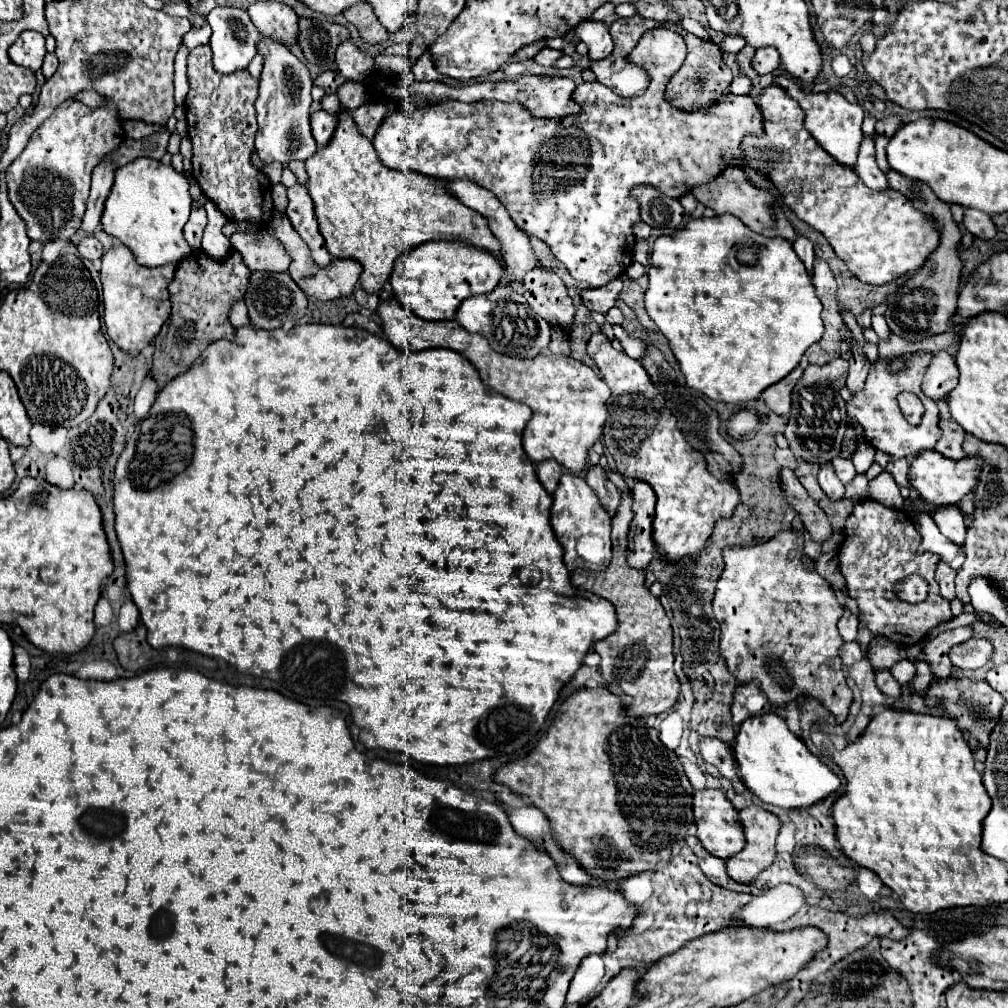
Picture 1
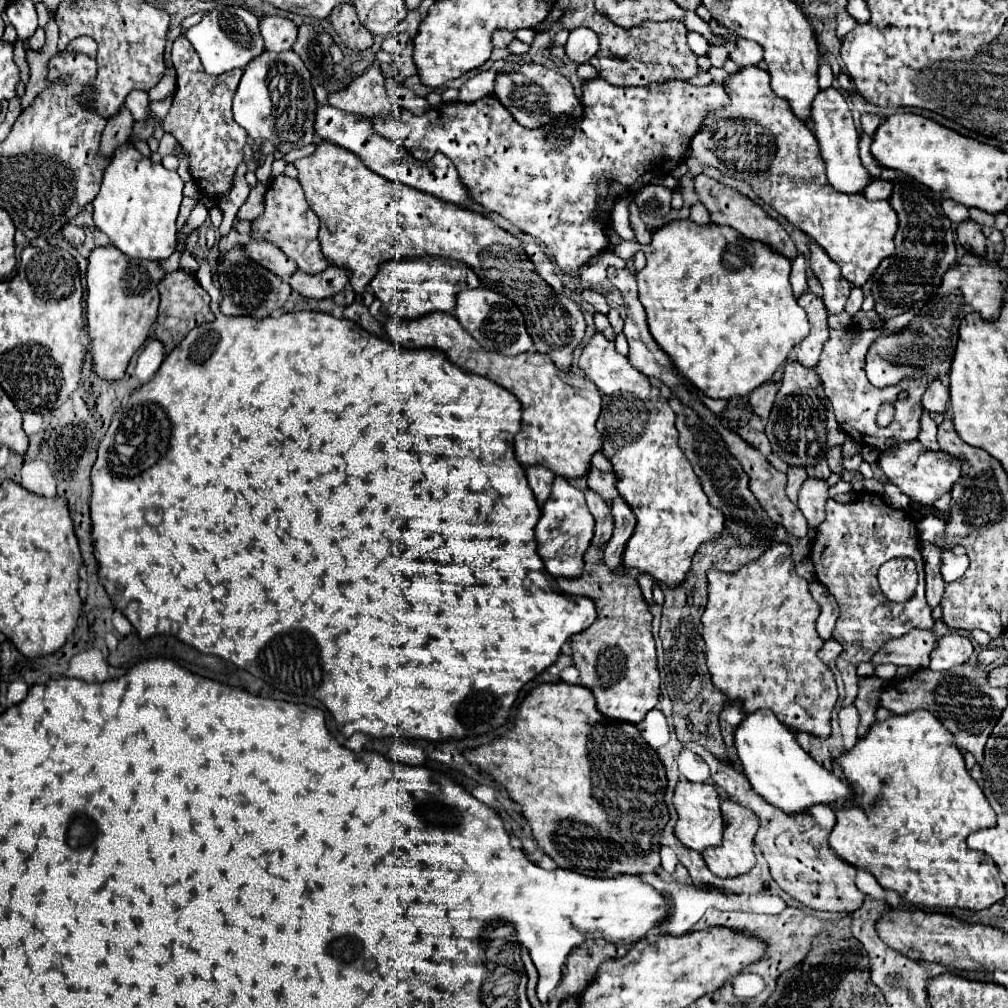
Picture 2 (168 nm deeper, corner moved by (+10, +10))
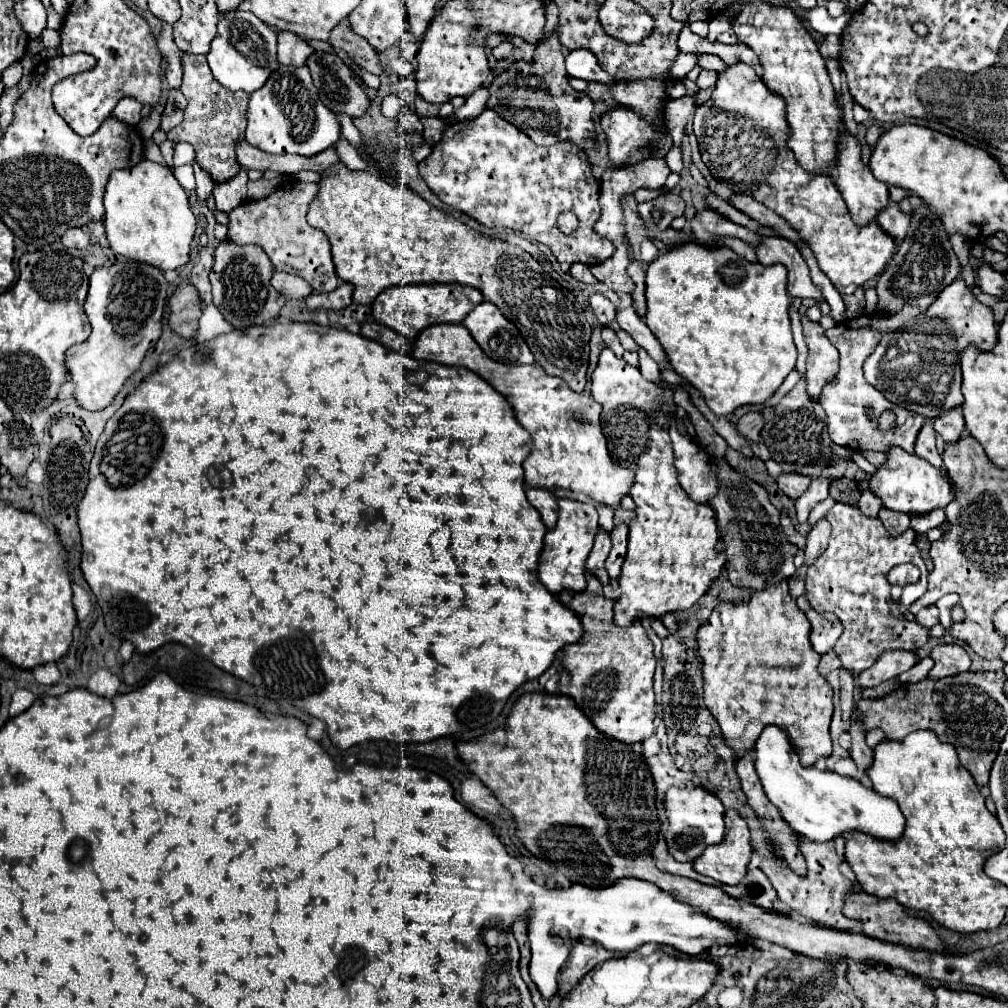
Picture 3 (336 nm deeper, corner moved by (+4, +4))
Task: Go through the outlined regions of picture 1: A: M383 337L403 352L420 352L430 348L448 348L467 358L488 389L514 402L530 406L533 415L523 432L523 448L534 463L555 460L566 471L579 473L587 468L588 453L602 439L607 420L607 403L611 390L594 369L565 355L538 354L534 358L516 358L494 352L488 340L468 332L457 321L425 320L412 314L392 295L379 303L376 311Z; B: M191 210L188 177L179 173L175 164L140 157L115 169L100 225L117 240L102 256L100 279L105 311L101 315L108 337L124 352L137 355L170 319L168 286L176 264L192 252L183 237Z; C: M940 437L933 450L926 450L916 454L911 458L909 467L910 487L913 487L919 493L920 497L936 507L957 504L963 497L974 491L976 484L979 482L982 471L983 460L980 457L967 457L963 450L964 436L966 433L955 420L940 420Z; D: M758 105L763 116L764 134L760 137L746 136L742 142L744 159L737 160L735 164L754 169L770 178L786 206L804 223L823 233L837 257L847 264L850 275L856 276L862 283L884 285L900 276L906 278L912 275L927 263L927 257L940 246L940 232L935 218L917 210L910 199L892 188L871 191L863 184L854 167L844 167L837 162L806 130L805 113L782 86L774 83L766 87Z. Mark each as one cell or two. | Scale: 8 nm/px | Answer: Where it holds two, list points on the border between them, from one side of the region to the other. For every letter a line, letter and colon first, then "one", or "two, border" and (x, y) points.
A: one
B: two, border (117, 242), (123, 243), (143, 265), (156, 266), (169, 262), (175, 264)
C: two, border (933, 449), (952, 459), (966, 457)
D: one

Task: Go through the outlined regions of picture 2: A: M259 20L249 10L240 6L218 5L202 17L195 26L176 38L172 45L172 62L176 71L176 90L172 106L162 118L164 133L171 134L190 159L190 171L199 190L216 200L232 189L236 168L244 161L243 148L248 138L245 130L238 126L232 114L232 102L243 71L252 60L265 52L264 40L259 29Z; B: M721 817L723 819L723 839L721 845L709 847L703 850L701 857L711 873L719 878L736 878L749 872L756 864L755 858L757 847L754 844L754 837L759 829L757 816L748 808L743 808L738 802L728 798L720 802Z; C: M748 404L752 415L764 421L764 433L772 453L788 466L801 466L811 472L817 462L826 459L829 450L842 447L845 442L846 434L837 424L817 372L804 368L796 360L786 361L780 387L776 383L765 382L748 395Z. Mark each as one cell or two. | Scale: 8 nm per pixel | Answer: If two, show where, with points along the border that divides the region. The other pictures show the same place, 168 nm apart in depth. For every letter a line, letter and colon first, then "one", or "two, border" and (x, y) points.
A: two, border (184, 34), (207, 73), (218, 75), (234, 68), (242, 71)
B: one
C: two, border (778, 387), (772, 404), (765, 421)

